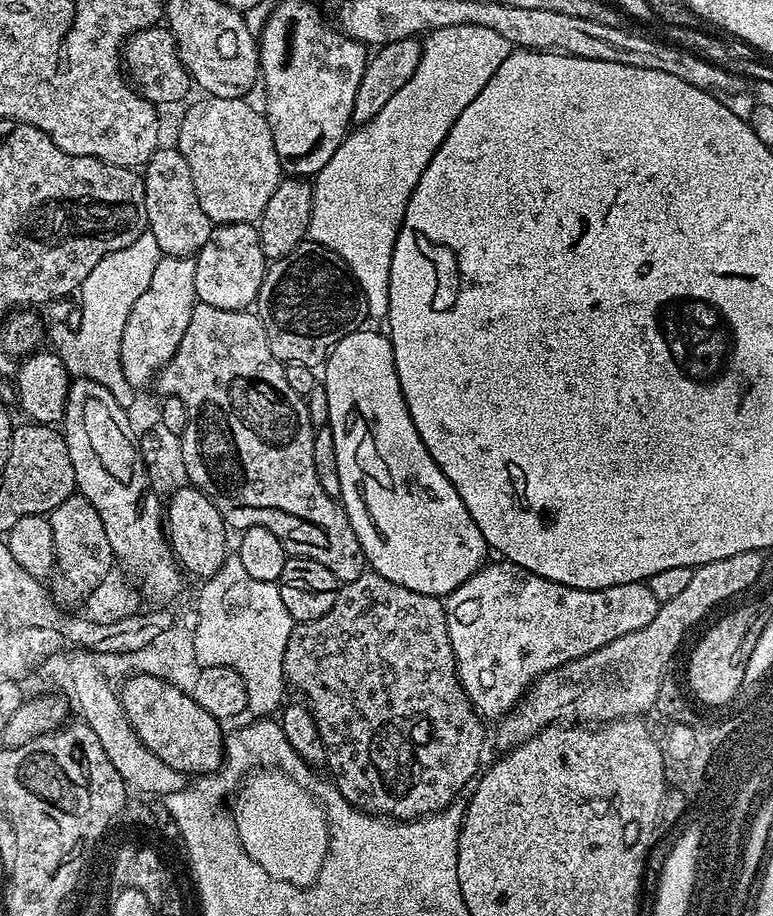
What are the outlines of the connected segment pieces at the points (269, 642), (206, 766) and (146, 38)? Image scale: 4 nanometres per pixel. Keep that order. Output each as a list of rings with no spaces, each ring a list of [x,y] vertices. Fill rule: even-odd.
[[[230,554],[218,573],[206,580],[201,588],[196,601],[199,614],[194,632],[196,662],[200,668],[218,665],[238,670],[246,684],[247,713],[254,718],[275,715],[283,703],[286,689],[286,643],[296,625],[282,600],[279,585],[251,577],[240,556]]]
[[[133,674],[124,685],[119,685],[120,705],[124,708],[130,726],[136,732],[139,743],[146,745],[153,757],[161,760],[166,766],[172,768],[173,773],[207,774],[217,772],[224,762],[225,733],[220,733],[221,721],[215,720],[198,702],[194,702],[191,694],[182,691],[178,686],[163,681],[162,678],[151,677],[150,674]]]
[[[153,26],[136,32],[124,42],[122,68],[133,88],[151,104],[176,104],[189,99],[188,91],[193,91],[192,75],[182,66],[174,34],[166,26]]]

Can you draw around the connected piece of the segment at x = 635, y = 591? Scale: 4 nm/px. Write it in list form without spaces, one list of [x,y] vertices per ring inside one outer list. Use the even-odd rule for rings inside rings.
[[[503,558],[495,562],[497,564],[485,563],[444,600],[446,626],[450,630],[450,646],[454,646],[458,678],[476,711],[488,722],[499,721],[500,717],[507,715],[519,703],[529,685],[542,674],[566,662],[574,662],[608,642],[614,642],[614,638],[622,638],[622,634],[642,630],[642,626],[647,626],[660,609],[658,598],[650,594],[644,582],[582,590],[550,582],[550,578],[542,578]]]

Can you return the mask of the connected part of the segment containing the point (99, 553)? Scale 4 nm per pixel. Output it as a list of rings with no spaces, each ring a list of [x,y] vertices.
[[[73,494],[62,502],[48,516],[50,531],[54,536],[54,554],[56,555],[55,571],[60,572],[60,580],[68,592],[79,598],[85,598],[114,568],[114,557],[110,538],[106,538],[106,526],[102,526],[102,518],[98,518],[98,510],[90,506],[85,496]]]

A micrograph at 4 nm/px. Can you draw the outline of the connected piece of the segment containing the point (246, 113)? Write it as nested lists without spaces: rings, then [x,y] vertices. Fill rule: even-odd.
[[[217,96],[200,99],[204,100],[187,105],[189,108],[180,120],[180,129],[174,140],[175,148],[180,151],[182,158],[186,158],[186,166],[190,166],[190,178],[194,178],[194,194],[198,194],[198,206],[206,210],[206,218],[210,218],[216,226],[259,221],[262,210],[266,210],[266,202],[270,202],[270,194],[274,194],[282,179],[280,159],[274,150],[274,138],[264,113],[259,107],[251,108],[247,99]]]

